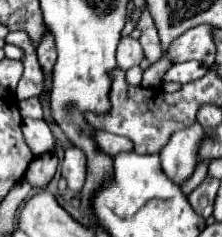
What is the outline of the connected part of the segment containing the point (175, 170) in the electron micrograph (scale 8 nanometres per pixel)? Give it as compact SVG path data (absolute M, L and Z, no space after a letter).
M190 124L190 128L182 128L180 132L174 132L168 140L168 144L160 150L160 164L164 174L174 182L182 184L188 180L196 168L196 152L198 142L204 134L204 128L200 124Z

